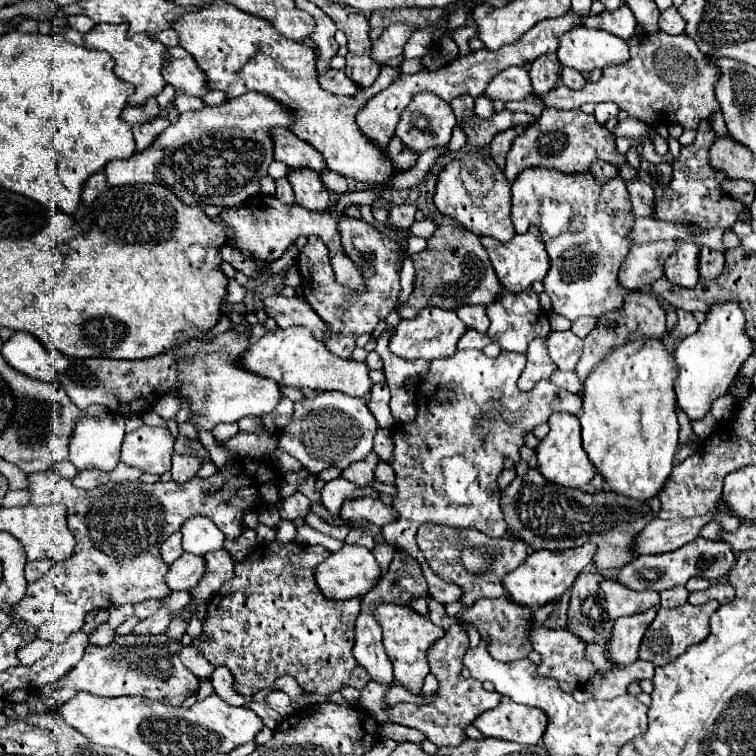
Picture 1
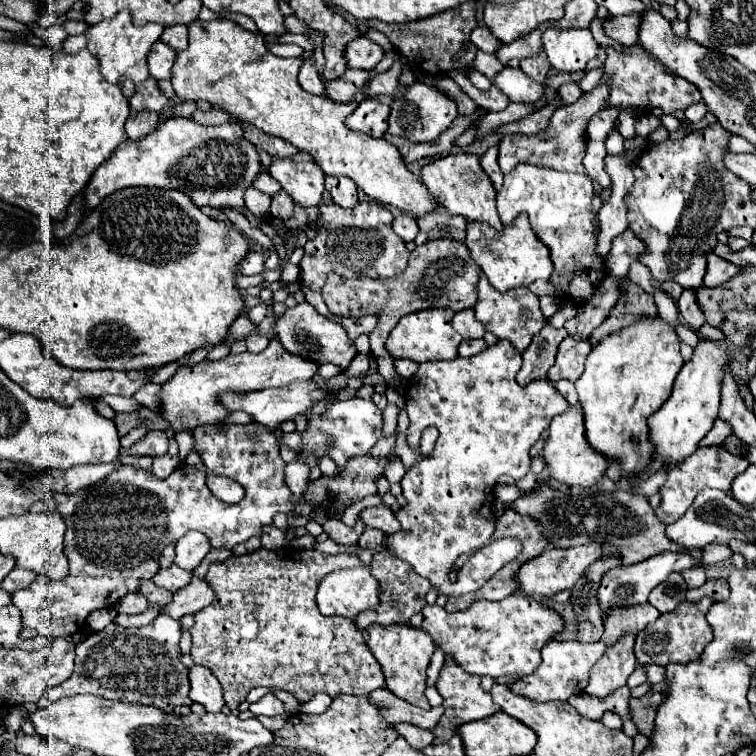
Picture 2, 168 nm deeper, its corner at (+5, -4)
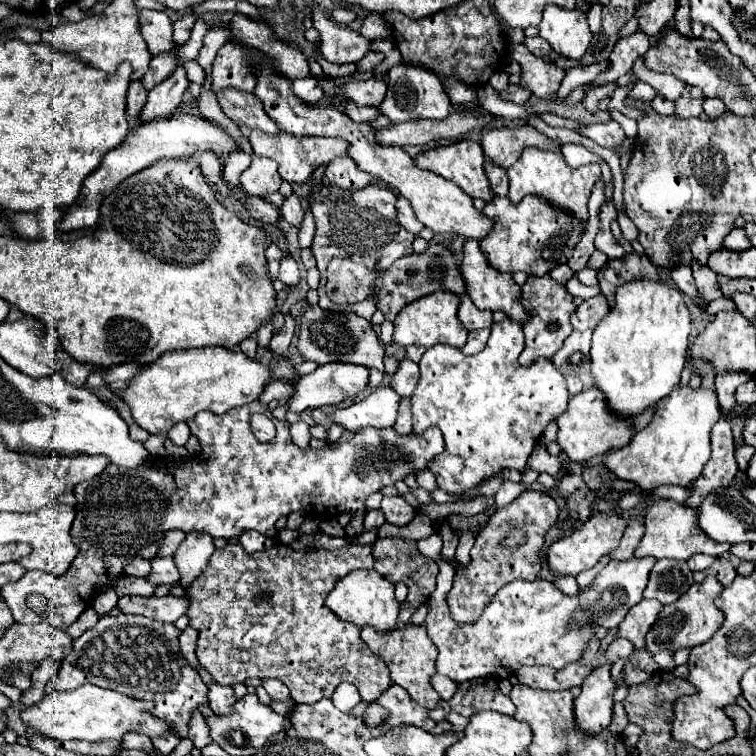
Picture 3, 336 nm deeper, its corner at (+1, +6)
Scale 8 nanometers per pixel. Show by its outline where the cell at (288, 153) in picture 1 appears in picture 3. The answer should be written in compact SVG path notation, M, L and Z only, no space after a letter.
M234 88L224 90L218 94L218 102L224 110L224 114L234 120L238 126L248 126L248 128L260 128L266 134L278 134L280 128L264 114L264 108L260 100L250 94L250 92L240 92Z

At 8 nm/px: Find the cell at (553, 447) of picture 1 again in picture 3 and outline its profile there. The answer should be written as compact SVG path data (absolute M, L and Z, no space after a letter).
M596 388L582 390L580 394L572 396L564 414L556 418L558 422L558 438L562 452L580 464L588 464L590 460L606 456L614 448L624 448L632 438L632 422L630 420L612 420L608 416L608 408L604 408L604 396L596 392Z

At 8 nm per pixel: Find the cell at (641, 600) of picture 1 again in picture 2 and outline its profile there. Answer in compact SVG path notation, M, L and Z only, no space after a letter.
M640 604L640 606L630 606L630 608L616 608L604 620L602 640L606 642L606 646L614 646L624 634L638 634L638 632L642 632L658 616L660 616L660 612L652 604Z

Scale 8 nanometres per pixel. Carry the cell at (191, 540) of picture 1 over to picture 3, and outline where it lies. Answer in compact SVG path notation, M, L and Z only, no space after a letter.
M188 532L186 538L182 540L182 544L178 546L174 560L176 566L180 568L182 580L180 584L186 588L194 578L198 578L198 574L208 566L208 560L214 552L214 542L212 536L208 536L206 532Z

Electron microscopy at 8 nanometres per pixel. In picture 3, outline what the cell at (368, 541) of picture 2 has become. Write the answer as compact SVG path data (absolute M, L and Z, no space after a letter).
M370 510L370 512L366 512L366 516L364 516L364 530L380 528L384 522L386 522L386 518L384 518L384 514L382 514L380 510Z

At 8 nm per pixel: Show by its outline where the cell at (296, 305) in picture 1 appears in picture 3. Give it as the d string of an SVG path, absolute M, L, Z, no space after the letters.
M310 306L302 316L300 316L300 332L298 332L298 342L296 342L298 352L314 360L318 364L324 362L350 362L350 364L360 364L366 368L376 368L384 372L382 356L384 348L372 330L370 322L356 316L356 314L340 314L340 312L328 312L322 310L320 306Z

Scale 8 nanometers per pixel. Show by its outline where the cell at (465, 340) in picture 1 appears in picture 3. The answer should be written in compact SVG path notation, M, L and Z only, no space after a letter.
M474 330L474 332L468 332L468 340L466 340L462 352L468 354L468 356L480 352L484 348L484 344L488 342L488 338L490 338L490 330Z

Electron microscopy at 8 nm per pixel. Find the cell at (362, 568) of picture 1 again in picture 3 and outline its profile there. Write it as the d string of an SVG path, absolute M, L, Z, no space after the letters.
M374 568L370 570L354 570L340 578L332 592L326 598L326 606L342 620L354 622L358 626L370 624L380 632L388 632L396 628L396 618L398 618L398 602L394 598L394 584L382 576Z

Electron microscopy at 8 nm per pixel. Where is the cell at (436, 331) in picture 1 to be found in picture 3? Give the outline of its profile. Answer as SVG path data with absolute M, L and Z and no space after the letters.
M434 292L408 304L404 310L398 312L394 320L394 342L404 348L410 344L416 344L422 348L432 348L436 344L448 344L448 346L462 348L466 344L468 330L462 326L462 322L456 316L458 304L460 304L460 296L452 292Z

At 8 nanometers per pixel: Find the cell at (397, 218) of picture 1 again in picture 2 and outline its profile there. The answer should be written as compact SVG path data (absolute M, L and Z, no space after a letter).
M400 214L394 218L394 224L392 224L394 232L404 240L404 242L412 242L416 238L416 234L420 232L416 220L410 216L410 214Z

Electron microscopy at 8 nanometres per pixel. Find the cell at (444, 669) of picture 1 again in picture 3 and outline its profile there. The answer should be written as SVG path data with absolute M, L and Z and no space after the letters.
M486 676L474 682L460 682L456 694L450 698L450 714L446 720L452 724L454 732L462 732L472 714L482 710L496 710L502 714L514 714L516 706L510 696L502 694L496 678Z

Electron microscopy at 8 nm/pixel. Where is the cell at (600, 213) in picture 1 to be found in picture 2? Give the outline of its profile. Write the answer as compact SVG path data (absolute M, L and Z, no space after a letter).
M518 164L510 174L506 174L502 190L496 196L502 224L512 224L520 212L530 216L532 230L550 248L552 254L554 274L550 284L560 290L562 298L572 298L574 302L588 300L606 276L604 262L594 256L596 234L592 224L592 196L594 190L588 176L556 172L532 164Z

